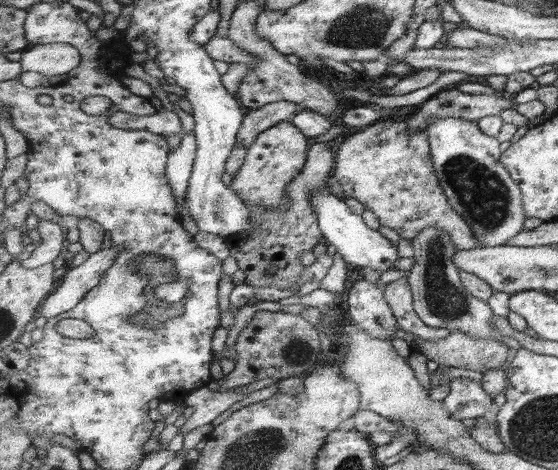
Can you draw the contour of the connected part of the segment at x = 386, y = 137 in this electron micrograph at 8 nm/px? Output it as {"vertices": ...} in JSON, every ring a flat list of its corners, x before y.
{"vertices":[[379,120,377,125,373,125,371,127,366,127,362,129,350,129,350,135,344,137,344,141,342,141,336,150,335,157,335,168,334,168,334,176,337,178,341,188,343,188,343,192,349,196,360,200,366,208,371,210,378,218,379,223,383,226,387,226,393,229,399,236,413,241,412,238,420,232,420,230,425,230,430,226,436,226,436,228,442,228,442,230,446,230,451,237,451,240,454,242,454,245,458,248,458,250,467,250,483,247,480,244,480,240,475,236,474,230,471,228,470,223,466,221,466,218,463,218,462,214,458,213,458,210,455,210,454,206,451,206,450,200,446,195,446,192,443,190,442,184,439,182,438,174,434,167,434,160,431,156,431,143,430,143,430,134,427,131,414,131,408,120]]}

